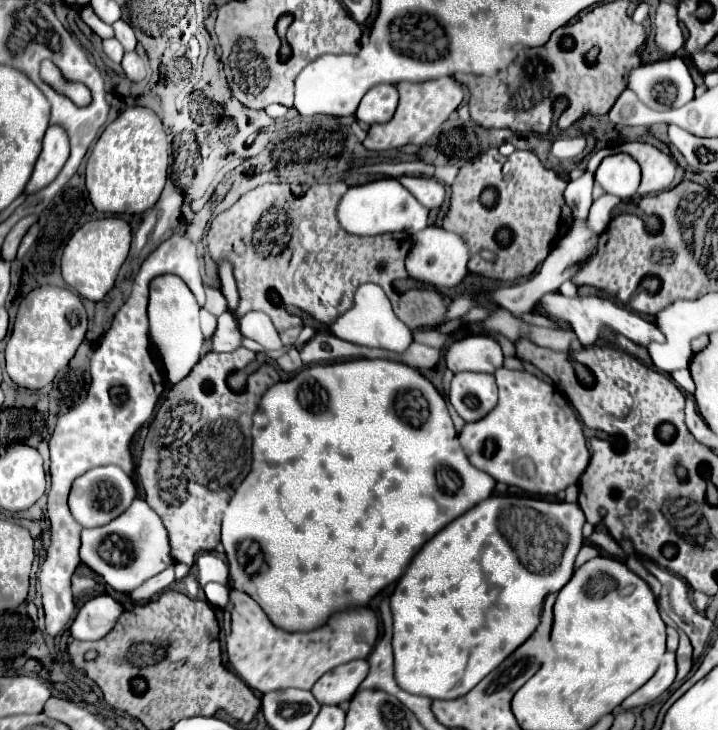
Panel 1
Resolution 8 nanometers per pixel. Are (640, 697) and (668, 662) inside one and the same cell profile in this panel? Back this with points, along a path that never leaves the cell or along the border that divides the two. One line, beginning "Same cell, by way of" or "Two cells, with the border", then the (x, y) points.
Same cell, by way of (641, 697)

